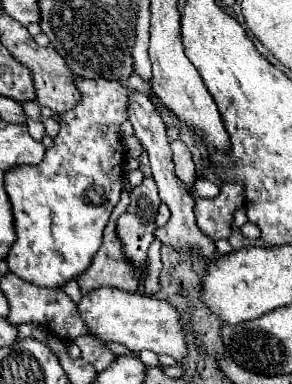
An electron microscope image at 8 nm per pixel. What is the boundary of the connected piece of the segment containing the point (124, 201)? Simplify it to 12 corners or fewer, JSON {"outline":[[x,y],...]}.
{"outline":[[122,191],[102,248],[78,278],[82,292],[100,286],[138,290],[142,272],[122,254],[116,221],[127,210]]}

